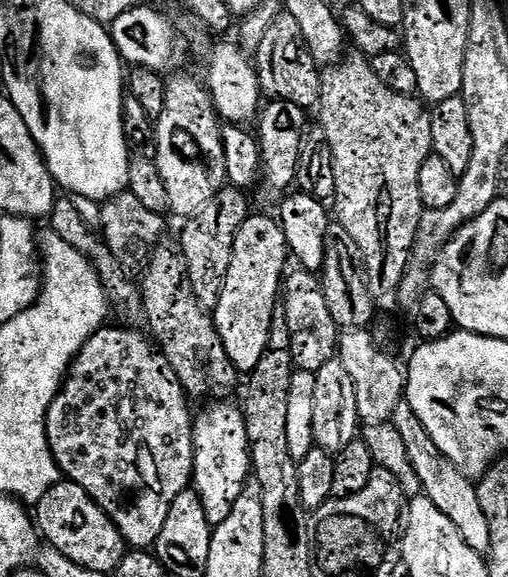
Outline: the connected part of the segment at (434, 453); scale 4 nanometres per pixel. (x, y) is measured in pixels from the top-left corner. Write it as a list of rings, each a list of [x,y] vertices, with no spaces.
[[[403,402],[395,409],[391,417],[391,423],[399,430],[399,434],[403,434],[403,442],[407,446],[409,460],[412,462],[413,469],[421,482],[421,492],[428,496],[431,502],[435,502],[439,506],[439,510],[443,510],[443,514],[447,514],[447,518],[451,518],[451,522],[455,522],[457,529],[463,534],[463,538],[467,542],[467,546],[471,546],[476,552],[482,554],[488,553],[492,549],[492,534],[489,529],[489,519],[487,514],[483,512],[483,506],[479,502],[479,494],[477,493],[477,484],[470,477],[462,472],[461,467],[457,465],[456,459],[447,457],[441,453],[441,444],[429,437],[429,431],[421,425],[421,419],[413,412],[413,408],[408,402]]]

